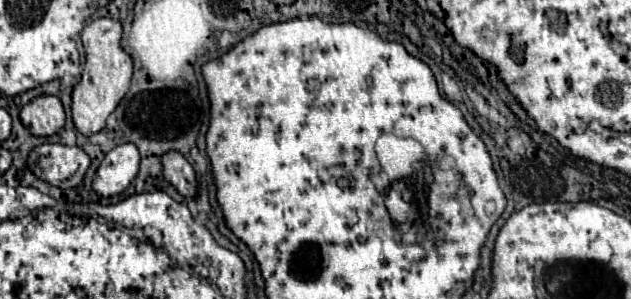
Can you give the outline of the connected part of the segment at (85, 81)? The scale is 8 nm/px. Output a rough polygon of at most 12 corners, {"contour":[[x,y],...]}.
{"contour":[[120,21],[82,29],[86,67],[72,91],[80,133],[104,129],[130,89]]}

